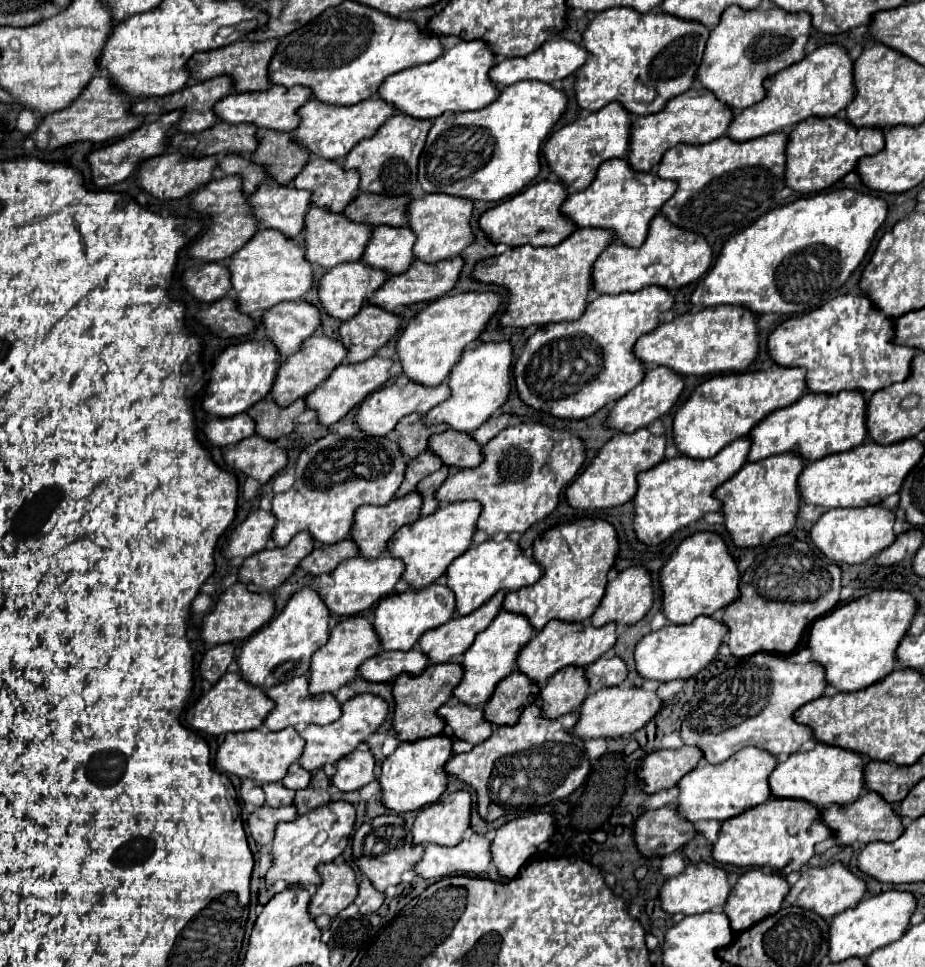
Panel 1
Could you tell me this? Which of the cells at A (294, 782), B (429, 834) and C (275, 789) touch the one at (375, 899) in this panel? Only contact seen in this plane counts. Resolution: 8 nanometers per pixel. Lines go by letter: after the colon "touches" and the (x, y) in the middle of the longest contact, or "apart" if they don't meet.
A: apart
B: apart
C: apart

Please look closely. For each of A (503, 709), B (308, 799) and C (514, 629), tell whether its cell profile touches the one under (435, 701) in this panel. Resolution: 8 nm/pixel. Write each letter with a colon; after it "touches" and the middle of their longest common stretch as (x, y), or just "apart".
A: apart
B: apart
C: touches (461, 677)

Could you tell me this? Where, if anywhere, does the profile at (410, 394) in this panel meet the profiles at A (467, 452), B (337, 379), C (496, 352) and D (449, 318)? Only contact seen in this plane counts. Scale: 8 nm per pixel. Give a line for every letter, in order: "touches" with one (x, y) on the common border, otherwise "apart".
A: apart
B: touches (370, 394)
C: touches (442, 400)
D: touches (427, 386)

